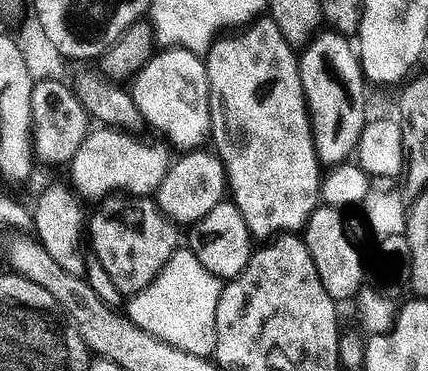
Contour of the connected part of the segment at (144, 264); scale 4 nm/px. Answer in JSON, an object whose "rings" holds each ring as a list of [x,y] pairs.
{"rings":[[[118,193],[101,200],[102,208],[88,219],[88,243],[94,246],[97,266],[108,273],[113,290],[133,297],[146,290],[179,251],[180,227],[161,211],[157,202],[126,198],[130,197]]]}

